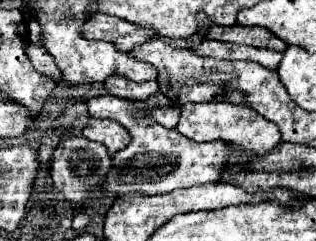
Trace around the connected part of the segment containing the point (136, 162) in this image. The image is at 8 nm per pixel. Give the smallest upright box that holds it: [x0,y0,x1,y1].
[87,95,235,195]

